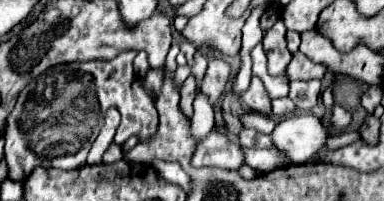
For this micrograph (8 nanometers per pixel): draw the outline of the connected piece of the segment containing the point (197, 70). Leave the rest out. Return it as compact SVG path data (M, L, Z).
M197 51L194 57L194 64L192 66L192 74L195 76L197 80L196 94L201 89L201 81L204 77L207 65L208 65L207 58L200 51Z

